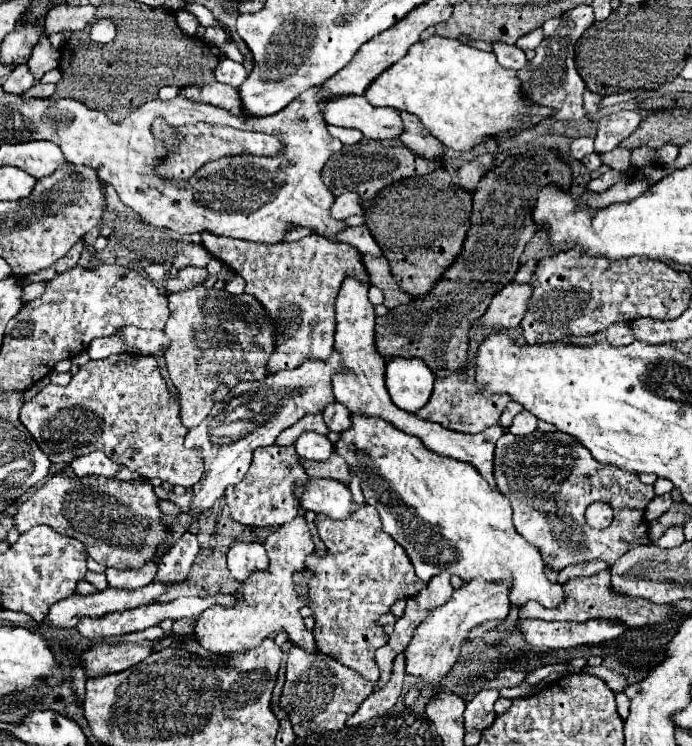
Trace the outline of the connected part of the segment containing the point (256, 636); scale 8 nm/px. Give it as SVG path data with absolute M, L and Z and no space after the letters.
M296 516L294 520L282 524L264 540L264 548L268 552L270 566L250 574L250 578L246 578L246 582L232 592L242 594L242 602L238 602L238 606L210 606L210 610L202 612L194 628L194 638L212 654L232 654L258 646L264 638L278 630L286 630L296 648L302 648L306 654L322 652L318 650L314 630L306 628L302 616L298 614L298 610L304 606L300 598L308 596L306 584L296 588L292 582L292 574L296 570L304 570L304 558L314 552L314 540L306 518Z

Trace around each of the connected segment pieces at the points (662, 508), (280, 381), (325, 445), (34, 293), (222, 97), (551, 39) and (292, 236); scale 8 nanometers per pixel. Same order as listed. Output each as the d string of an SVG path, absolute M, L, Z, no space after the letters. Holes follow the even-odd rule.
M662 494L662 496L652 498L650 504L648 504L646 510L644 510L644 518L646 518L646 520L656 520L656 518L660 518L660 516L670 508L670 504L672 504L670 494Z
M338 350L332 352L330 358L326 360L306 360L302 366L296 370L280 370L276 374L266 376L262 382L240 382L234 386L234 390L228 392L228 396L222 402L214 404L214 410L206 416L206 420L200 422L200 426L188 430L186 434L186 446L200 446L202 448L202 460L206 464L206 472L198 486L192 488L192 506L190 510L184 510L176 516L172 524L168 524L166 530L166 542L158 546L158 558L154 562L146 562L140 570L106 570L108 584L112 588L140 588L146 586L154 580L154 574L158 572L158 562L162 562L162 556L174 542L188 530L188 526L212 504L224 496L224 490L232 484L238 484L244 474L248 472L248 464L252 462L252 452L254 448L260 446L270 446L274 444L276 436L298 422L306 414L320 414L324 406L334 402L332 394L332 378L334 374L340 374L344 366L340 364L342 356Z
M304 432L304 434L296 440L294 448L296 448L296 452L298 452L302 458L306 458L306 460L328 460L328 456L330 456L332 450L334 450L332 442L330 442L326 436L318 434L318 432Z
M34 282L34 284L28 284L28 286L24 288L24 302L30 302L30 300L38 298L38 296L46 290L44 286L48 286L48 282Z
M214 82L210 86L186 86L182 88L180 98L190 98L190 102L214 104L228 110L230 114L238 114L238 118L250 118L242 114L242 102L238 102L238 90L228 84Z
M580 4L574 10L566 10L566 14L554 16L542 24L544 40L534 50L536 56L522 70L518 70L522 94L528 94L528 102L536 106L552 108L552 120L580 120L588 112L582 106L582 92L586 90L580 74L574 66L574 46L582 32L594 22L594 10L588 4ZM544 64L544 70L542 70Z
M290 227L287 231L287 234L284 242L293 242L300 240L303 237L309 236L314 232L314 230L306 227Z

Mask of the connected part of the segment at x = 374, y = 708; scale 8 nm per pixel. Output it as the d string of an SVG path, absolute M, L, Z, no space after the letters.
M398 654L398 658L394 658L394 666L392 666L392 676L386 682L386 686L382 690L374 690L374 694L354 712L354 716L348 718L348 726L358 726L378 714L384 714L388 708L392 708L402 692L402 682L404 682L404 672L406 668L406 658L404 654Z

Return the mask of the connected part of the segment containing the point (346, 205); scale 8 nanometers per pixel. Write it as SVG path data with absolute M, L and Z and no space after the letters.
M344 192L336 198L334 206L332 206L332 216L338 220L346 220L350 216L362 216L364 210L364 202L358 198L358 194L354 192Z

